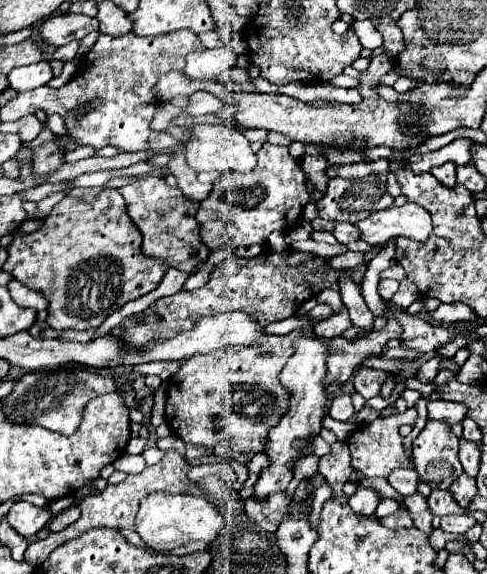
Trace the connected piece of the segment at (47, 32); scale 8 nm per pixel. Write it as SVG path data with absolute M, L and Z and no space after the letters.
M51 16L39 24L39 38L55 48L73 40L81 40L91 30L97 30L97 20L89 16Z

